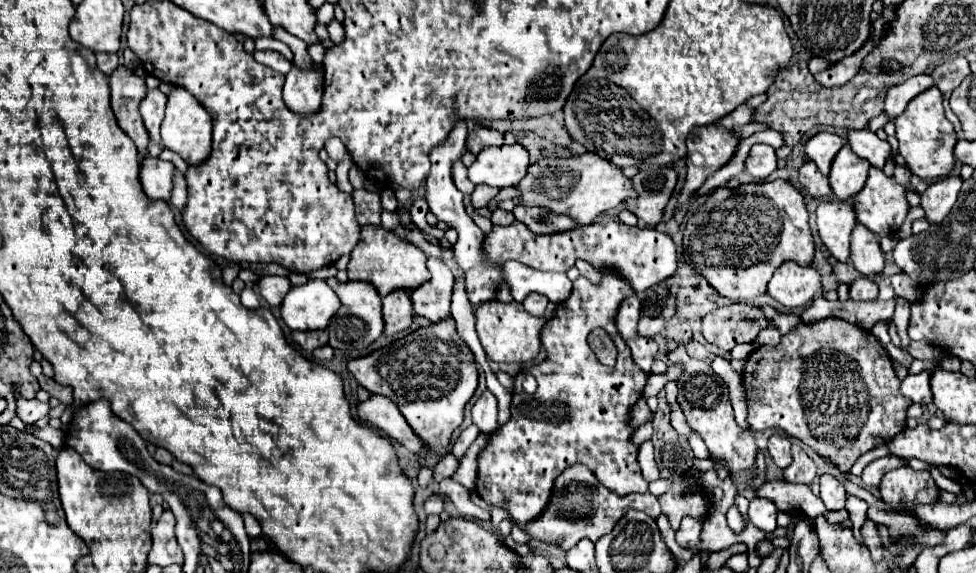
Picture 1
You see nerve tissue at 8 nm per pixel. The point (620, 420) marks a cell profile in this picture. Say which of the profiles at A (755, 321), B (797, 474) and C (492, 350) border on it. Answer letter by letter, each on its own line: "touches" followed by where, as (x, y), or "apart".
A: apart
B: apart
C: touches (544, 326)

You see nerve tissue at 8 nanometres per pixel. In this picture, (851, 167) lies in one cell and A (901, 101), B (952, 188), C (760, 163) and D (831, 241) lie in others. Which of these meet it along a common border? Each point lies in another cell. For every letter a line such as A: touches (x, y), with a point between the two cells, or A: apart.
A: apart
B: apart
C: apart
D: touches (840, 198)

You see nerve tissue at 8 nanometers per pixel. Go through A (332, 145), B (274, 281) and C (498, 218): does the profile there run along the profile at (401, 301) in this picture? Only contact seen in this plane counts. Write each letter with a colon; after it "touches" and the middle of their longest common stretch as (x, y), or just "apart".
A: apart
B: apart
C: apart

